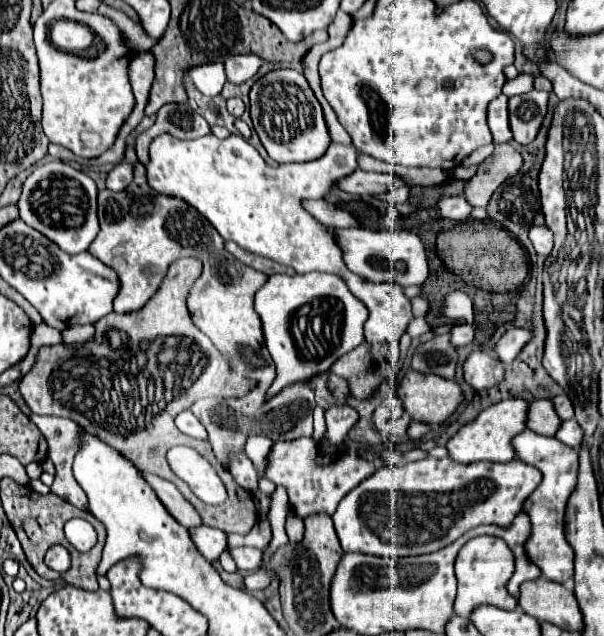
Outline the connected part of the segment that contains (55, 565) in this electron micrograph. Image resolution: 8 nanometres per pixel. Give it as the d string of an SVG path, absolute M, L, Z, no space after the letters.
M54 545L54 547L50 547L50 551L46 555L46 563L48 563L48 567L52 567L56 571L66 571L70 567L70 555L64 547Z

